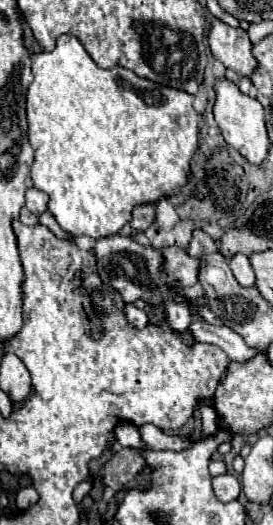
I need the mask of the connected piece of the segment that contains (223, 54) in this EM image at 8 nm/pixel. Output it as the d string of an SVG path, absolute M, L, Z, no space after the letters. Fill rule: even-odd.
M213 19L207 39L213 57L219 59L227 69L233 69L237 75L249 77L257 67L257 61L251 53L251 41L247 31L241 27L235 29L219 19Z

